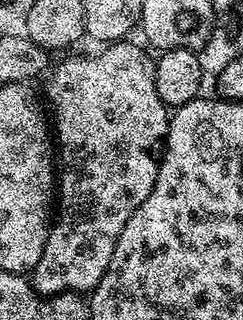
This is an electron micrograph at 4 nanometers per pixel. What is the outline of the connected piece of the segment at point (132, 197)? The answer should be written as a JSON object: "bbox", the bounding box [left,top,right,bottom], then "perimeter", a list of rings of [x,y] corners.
{"bbox":[30,41,170,297],"perimeter":[[[121,41],[107,44],[97,55],[76,55],[73,59],[64,59],[60,64],[53,66],[47,72],[48,95],[52,98],[52,111],[56,114],[54,121],[54,139],[58,144],[58,210],[54,215],[54,222],[48,229],[48,240],[38,263],[30,272],[30,282],[36,289],[37,296],[51,297],[61,295],[67,291],[77,293],[91,293],[102,281],[102,273],[106,273],[106,265],[110,265],[110,257],[114,257],[114,245],[118,245],[118,237],[122,237],[122,229],[126,229],[126,221],[150,197],[150,189],[154,189],[154,181],[158,177],[160,168],[160,156],[164,154],[164,140],[168,137],[168,120],[170,109],[158,97],[158,85],[154,85],[154,73],[156,65],[153,56],[148,56],[138,44],[133,41]]]}

